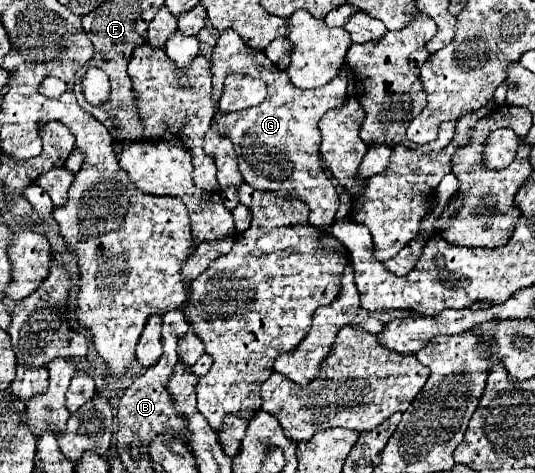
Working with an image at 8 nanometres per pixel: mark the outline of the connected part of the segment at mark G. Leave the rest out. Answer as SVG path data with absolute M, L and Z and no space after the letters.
M235 31L221 33L217 47L213 49L211 71L213 71L213 99L221 95L221 87L229 71L265 79L267 83L269 95L261 105L219 117L221 121L219 125L225 129L227 137L235 147L239 171L243 173L245 183L257 187L259 191L271 191L277 193L279 197L295 197L303 201L311 211L309 225L329 227L339 207L339 195L321 165L319 153L321 137L317 123L325 111L341 107L341 103L345 103L349 81L345 71L339 71L337 79L333 79L325 87L299 89L289 81L285 71L279 71L271 63L264 51L253 51L251 47L245 47L245 43Z

